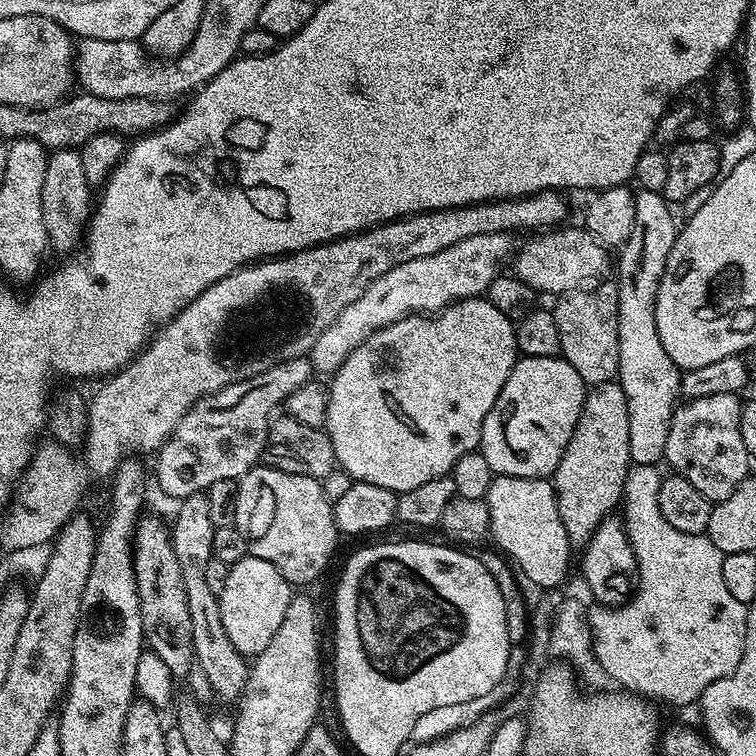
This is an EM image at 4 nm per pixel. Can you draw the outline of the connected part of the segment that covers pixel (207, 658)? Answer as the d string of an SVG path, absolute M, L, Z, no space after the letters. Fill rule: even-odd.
M197 494L179 501L180 509L176 512L176 522L171 525L174 554L178 556L182 582L186 590L186 602L190 610L190 630L192 631L192 651L195 663L200 664L208 684L220 696L239 697L248 681L249 661L237 650L234 642L226 638L222 630L220 598L217 592L210 590L206 582L206 562L212 557L214 530L217 521L212 519L207 495Z

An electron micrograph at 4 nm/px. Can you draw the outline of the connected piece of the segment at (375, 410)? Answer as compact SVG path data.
M469 296L466 300L457 300L447 308L441 308L433 316L413 314L390 326L380 328L353 350L350 358L346 358L346 362L342 362L340 369L331 377L332 384L327 385L328 405L326 406L324 428L334 446L337 465L347 472L353 481L382 486L397 494L414 490L414 486L422 486L422 482L430 482L439 476L449 475L452 467L458 462L458 458L479 449L482 422L486 422L486 414L490 414L502 386L506 386L506 378L510 378L510 370L516 365L517 359L516 324L507 319L502 314L502 310L498 310L498 306L494 306L487 298L479 296Z

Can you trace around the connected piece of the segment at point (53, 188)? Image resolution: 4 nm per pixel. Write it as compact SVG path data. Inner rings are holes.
M74 148L53 151L46 162L46 182L42 182L42 214L49 245L68 248L85 235L94 211L94 192L82 174L82 158Z

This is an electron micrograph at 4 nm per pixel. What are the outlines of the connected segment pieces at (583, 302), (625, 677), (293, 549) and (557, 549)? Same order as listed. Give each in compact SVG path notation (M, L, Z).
M611 283L588 286L583 290L566 292L551 309L558 322L560 356L584 379L585 385L604 384L616 380L620 371L618 358L618 298Z
M638 464L629 467L622 497L622 509L624 508L622 523L630 538L630 546L636 555L637 581L634 585L634 595L627 602L619 606L596 606L589 611L588 621L592 627L592 655L598 668L600 664L601 670L616 683L613 685L619 686L621 689L653 701L665 700L668 704L695 705L706 690L706 686L710 686L710 682L714 682L718 678L726 678L736 671L738 662L742 662L742 654L746 646L748 609L745 604L738 602L738 598L734 598L730 594L730 590L726 590L726 582L722 578L722 562L725 555L718 550L718 546L714 546L714 542L710 542L707 534L695 536L694 534L686 534L682 530L674 530L674 526L670 526L670 522L666 522L666 518L662 518L662 510L658 510L658 490L662 479L660 470L655 464Z
M271 466L250 468L239 477L234 524L248 540L249 553L270 562L293 586L308 584L327 570L338 537L334 508L324 496L321 481L311 476L295 476L290 470Z
M496 476L488 488L488 527L496 535L495 547L519 571L523 579L540 588L556 588L568 572L570 545L566 526L556 505L555 487L547 479L527 480L517 476Z

